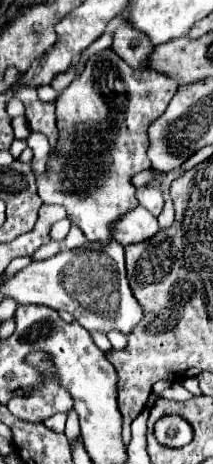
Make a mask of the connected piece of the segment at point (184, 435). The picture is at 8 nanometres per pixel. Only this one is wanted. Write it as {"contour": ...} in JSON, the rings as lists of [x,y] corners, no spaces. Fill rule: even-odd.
{"contour":[[[176,415],[162,417],[154,425],[154,433],[160,444],[170,448],[180,448],[192,441],[192,427]]]}

